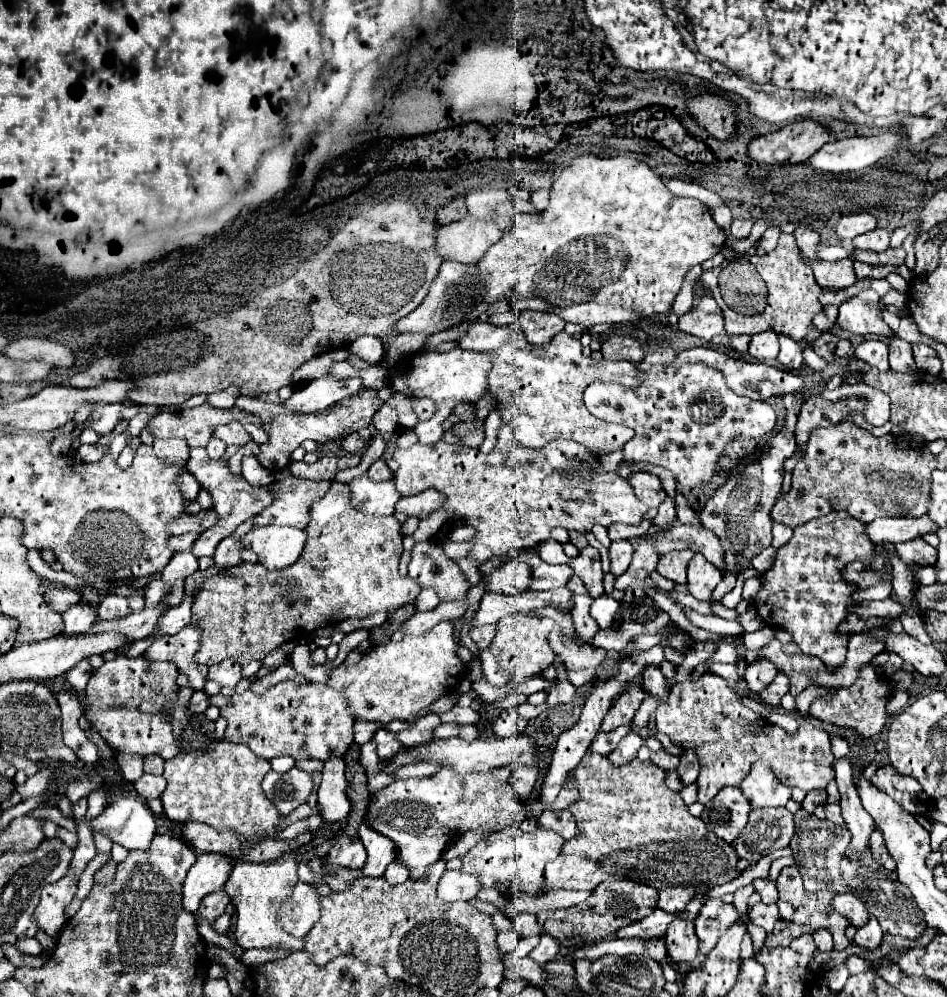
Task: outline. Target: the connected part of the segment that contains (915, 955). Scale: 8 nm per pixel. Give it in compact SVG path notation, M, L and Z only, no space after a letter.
M917 946L917 948L909 948L905 950L903 954L899 954L899 960L897 964L901 966L901 970L909 976L921 976L921 966L919 966L919 958L925 954L925 948L923 946Z

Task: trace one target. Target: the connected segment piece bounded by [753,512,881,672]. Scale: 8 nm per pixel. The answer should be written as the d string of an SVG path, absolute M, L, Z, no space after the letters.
M833 512L833 514L827 514L823 518L815 518L815 520L809 520L801 526L797 526L793 532L793 538L777 550L777 556L775 556L771 570L761 574L761 590L753 602L757 616L767 626L771 626L775 630L787 630L789 634L793 634L795 644L803 650L803 654L819 658L829 672L841 668L847 660L847 642L849 642L851 634L839 634L837 626L847 618L849 606L861 604L861 602L851 598L851 594L857 592L859 586L855 582L845 582L841 576L841 570L849 562L857 560L863 564L863 570L869 572L871 570L869 564L879 554L881 554L879 548L865 534L865 524L857 522L855 518L851 518L845 512Z

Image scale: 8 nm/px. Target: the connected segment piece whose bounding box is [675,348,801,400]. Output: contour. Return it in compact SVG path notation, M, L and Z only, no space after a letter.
M689 348L689 350L683 350L681 354L677 354L677 362L703 362L703 364L709 364L709 368L715 368L719 372L723 372L725 376L725 382L727 386L739 394L739 396L749 396L751 400L769 400L773 396L785 396L785 394L793 394L795 390L801 388L801 378L791 374L791 372L785 372L785 370L779 370L775 366L767 366L767 364L751 364L751 362L743 362L743 360L735 360L735 358L729 358L727 354L723 352L717 352L717 350L711 350L711 348Z

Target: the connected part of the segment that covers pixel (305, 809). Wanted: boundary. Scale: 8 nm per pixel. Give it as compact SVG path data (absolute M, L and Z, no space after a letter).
M303 804L303 806L299 806L299 810L295 810L291 816L283 818L283 822L281 822L281 826L279 826L279 828L285 828L287 824L291 824L291 822L295 822L295 820L301 820L301 818L307 818L307 816L311 816L311 814L321 814L319 806L311 808L309 804Z

